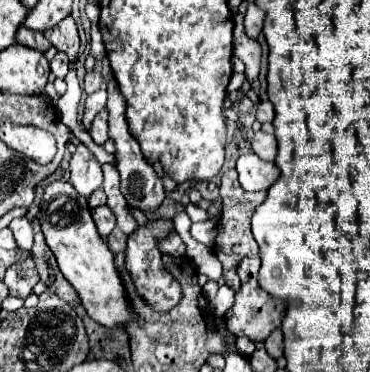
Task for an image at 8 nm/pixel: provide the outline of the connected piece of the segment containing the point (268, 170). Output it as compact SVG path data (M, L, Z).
M255 154L239 156L235 168L239 172L241 188L247 190L247 192L267 190L279 178L279 168L273 162L261 160Z

